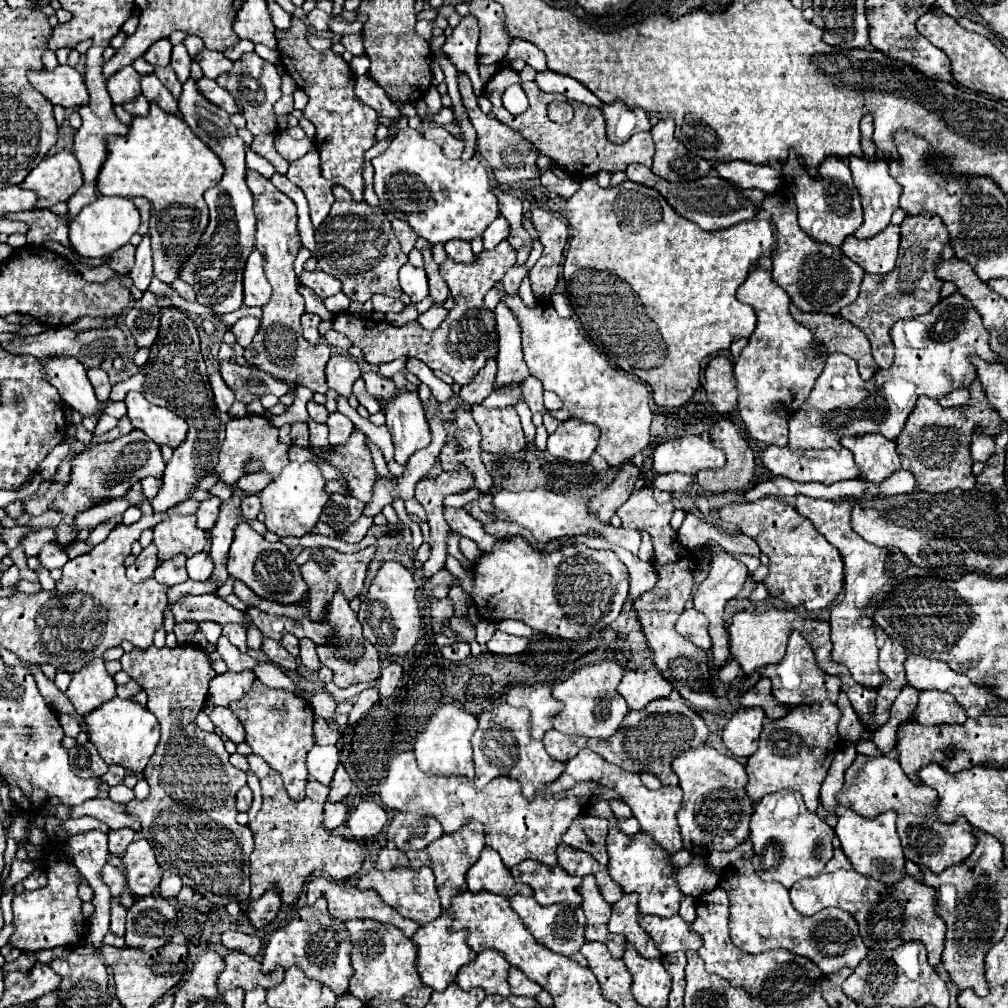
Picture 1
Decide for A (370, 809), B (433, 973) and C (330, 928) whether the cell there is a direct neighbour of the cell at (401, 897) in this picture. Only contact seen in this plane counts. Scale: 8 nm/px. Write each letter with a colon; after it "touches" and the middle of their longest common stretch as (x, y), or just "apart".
A: apart
B: touches (433, 919)
C: apart

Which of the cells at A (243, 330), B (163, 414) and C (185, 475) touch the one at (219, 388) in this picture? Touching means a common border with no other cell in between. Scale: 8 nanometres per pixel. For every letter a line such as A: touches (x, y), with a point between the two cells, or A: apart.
A: apart
B: apart
C: touches (213, 396)

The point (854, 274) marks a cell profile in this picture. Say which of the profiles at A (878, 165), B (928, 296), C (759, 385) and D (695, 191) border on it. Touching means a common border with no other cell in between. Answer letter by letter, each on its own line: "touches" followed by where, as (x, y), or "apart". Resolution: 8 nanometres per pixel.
A: apart
B: touches (856, 297)
C: touches (780, 286)
D: touches (761, 200)

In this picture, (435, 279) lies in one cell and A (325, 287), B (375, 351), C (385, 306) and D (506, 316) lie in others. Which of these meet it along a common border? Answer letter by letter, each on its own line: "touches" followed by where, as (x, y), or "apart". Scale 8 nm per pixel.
A: apart
B: touches (444, 280)
C: apart
D: apart

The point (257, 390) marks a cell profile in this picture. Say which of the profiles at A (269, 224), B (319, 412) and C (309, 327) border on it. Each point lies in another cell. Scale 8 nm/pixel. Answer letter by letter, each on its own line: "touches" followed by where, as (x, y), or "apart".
A: touches (271, 375)
B: apart
C: apart

